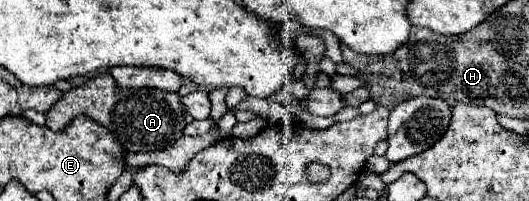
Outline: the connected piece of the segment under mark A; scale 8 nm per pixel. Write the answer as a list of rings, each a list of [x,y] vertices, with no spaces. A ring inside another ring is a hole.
[[[100,73],[86,79],[80,87],[72,87],[50,107],[46,113],[46,127],[50,131],[60,131],[70,123],[70,117],[88,115],[102,127],[114,133],[124,151],[158,151],[172,145],[182,137],[182,103],[178,93],[168,93],[160,89],[120,89],[110,73]]]

